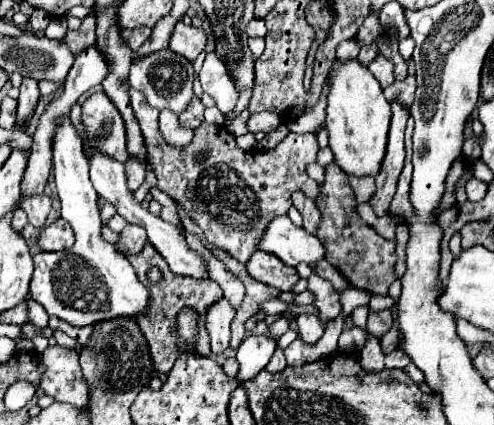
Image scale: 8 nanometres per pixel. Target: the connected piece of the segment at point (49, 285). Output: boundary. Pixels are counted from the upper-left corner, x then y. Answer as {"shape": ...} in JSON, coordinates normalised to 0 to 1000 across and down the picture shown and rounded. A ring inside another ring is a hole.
{"shape":[[[132,278],[111,311],[107,414],[111,414],[111,433],[115,433],[115,452],[119,452],[119,471],[123,471],[123,513],[144,513],[144,536],[152,546],[152,574],[144,588],[75,593],[67,602],[71,640],[67,640],[67,659],[63,659],[63,701],[71,701],[95,729],[99,744],[111,739],[123,753],[136,753],[140,762],[152,762],[152,767],[176,767],[176,762],[192,762],[192,758],[204,758],[217,748],[237,748],[237,744],[273,744],[277,734],[294,729],[302,715],[302,682],[277,659],[273,635],[257,616],[257,607],[249,598],[237,598],[233,574],[213,569],[204,555],[204,536],[209,536],[204,471],[180,424],[180,386],[176,386],[176,367],[168,358],[164,325],[156,320],[140,278]]]}

